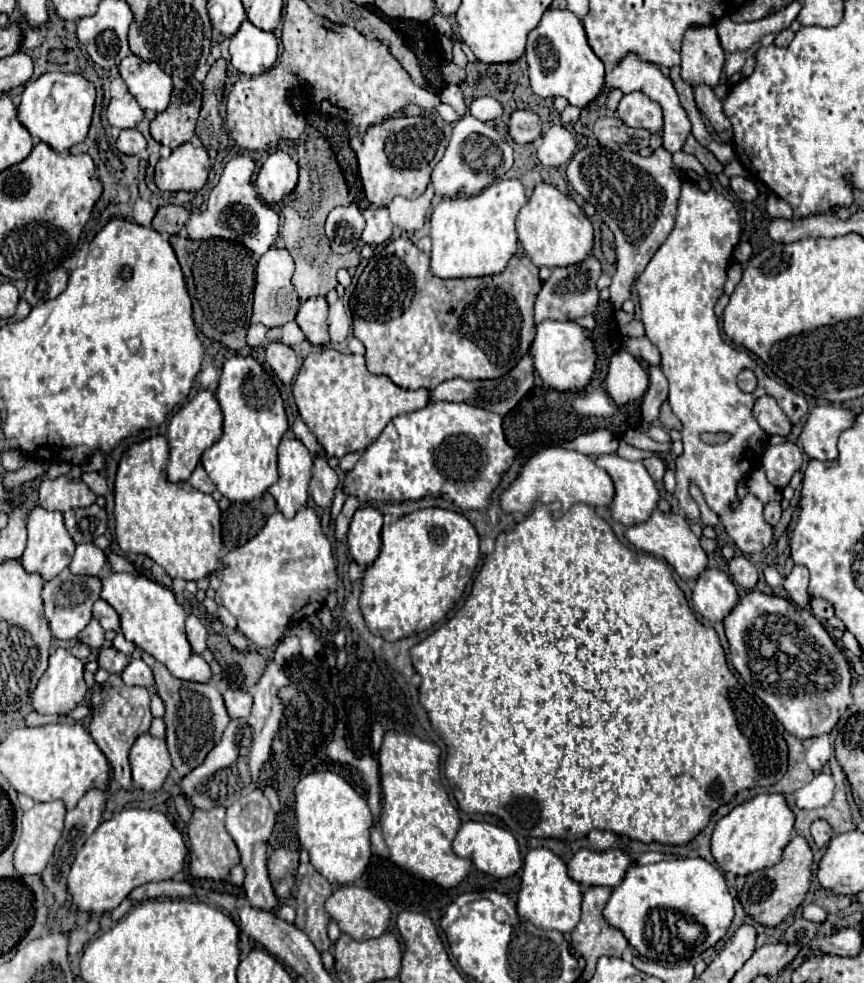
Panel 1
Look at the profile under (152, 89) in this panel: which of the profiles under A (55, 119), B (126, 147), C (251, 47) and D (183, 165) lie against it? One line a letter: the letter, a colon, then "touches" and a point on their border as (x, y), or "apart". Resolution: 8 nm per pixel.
A: apart
B: apart
C: apart
D: apart

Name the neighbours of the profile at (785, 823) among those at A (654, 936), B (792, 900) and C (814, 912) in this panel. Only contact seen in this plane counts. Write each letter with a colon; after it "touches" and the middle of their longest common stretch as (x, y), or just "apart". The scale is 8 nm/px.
A: touches (720, 870)
B: touches (773, 864)
C: apart

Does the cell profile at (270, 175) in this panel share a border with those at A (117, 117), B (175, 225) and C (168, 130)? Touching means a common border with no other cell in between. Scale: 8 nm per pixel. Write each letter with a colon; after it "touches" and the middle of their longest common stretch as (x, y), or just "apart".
A: apart
B: apart
C: apart

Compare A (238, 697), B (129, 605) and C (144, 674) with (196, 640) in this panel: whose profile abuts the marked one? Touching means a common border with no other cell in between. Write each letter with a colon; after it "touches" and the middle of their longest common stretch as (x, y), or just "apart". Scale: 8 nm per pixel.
A: apart
B: touches (186, 638)
C: apart

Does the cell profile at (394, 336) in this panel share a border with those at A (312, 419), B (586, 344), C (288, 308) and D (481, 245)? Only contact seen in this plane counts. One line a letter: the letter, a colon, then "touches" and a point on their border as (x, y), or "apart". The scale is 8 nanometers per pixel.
A: touches (390, 378)
B: touches (532, 339)
C: apart
D: touches (468, 277)

